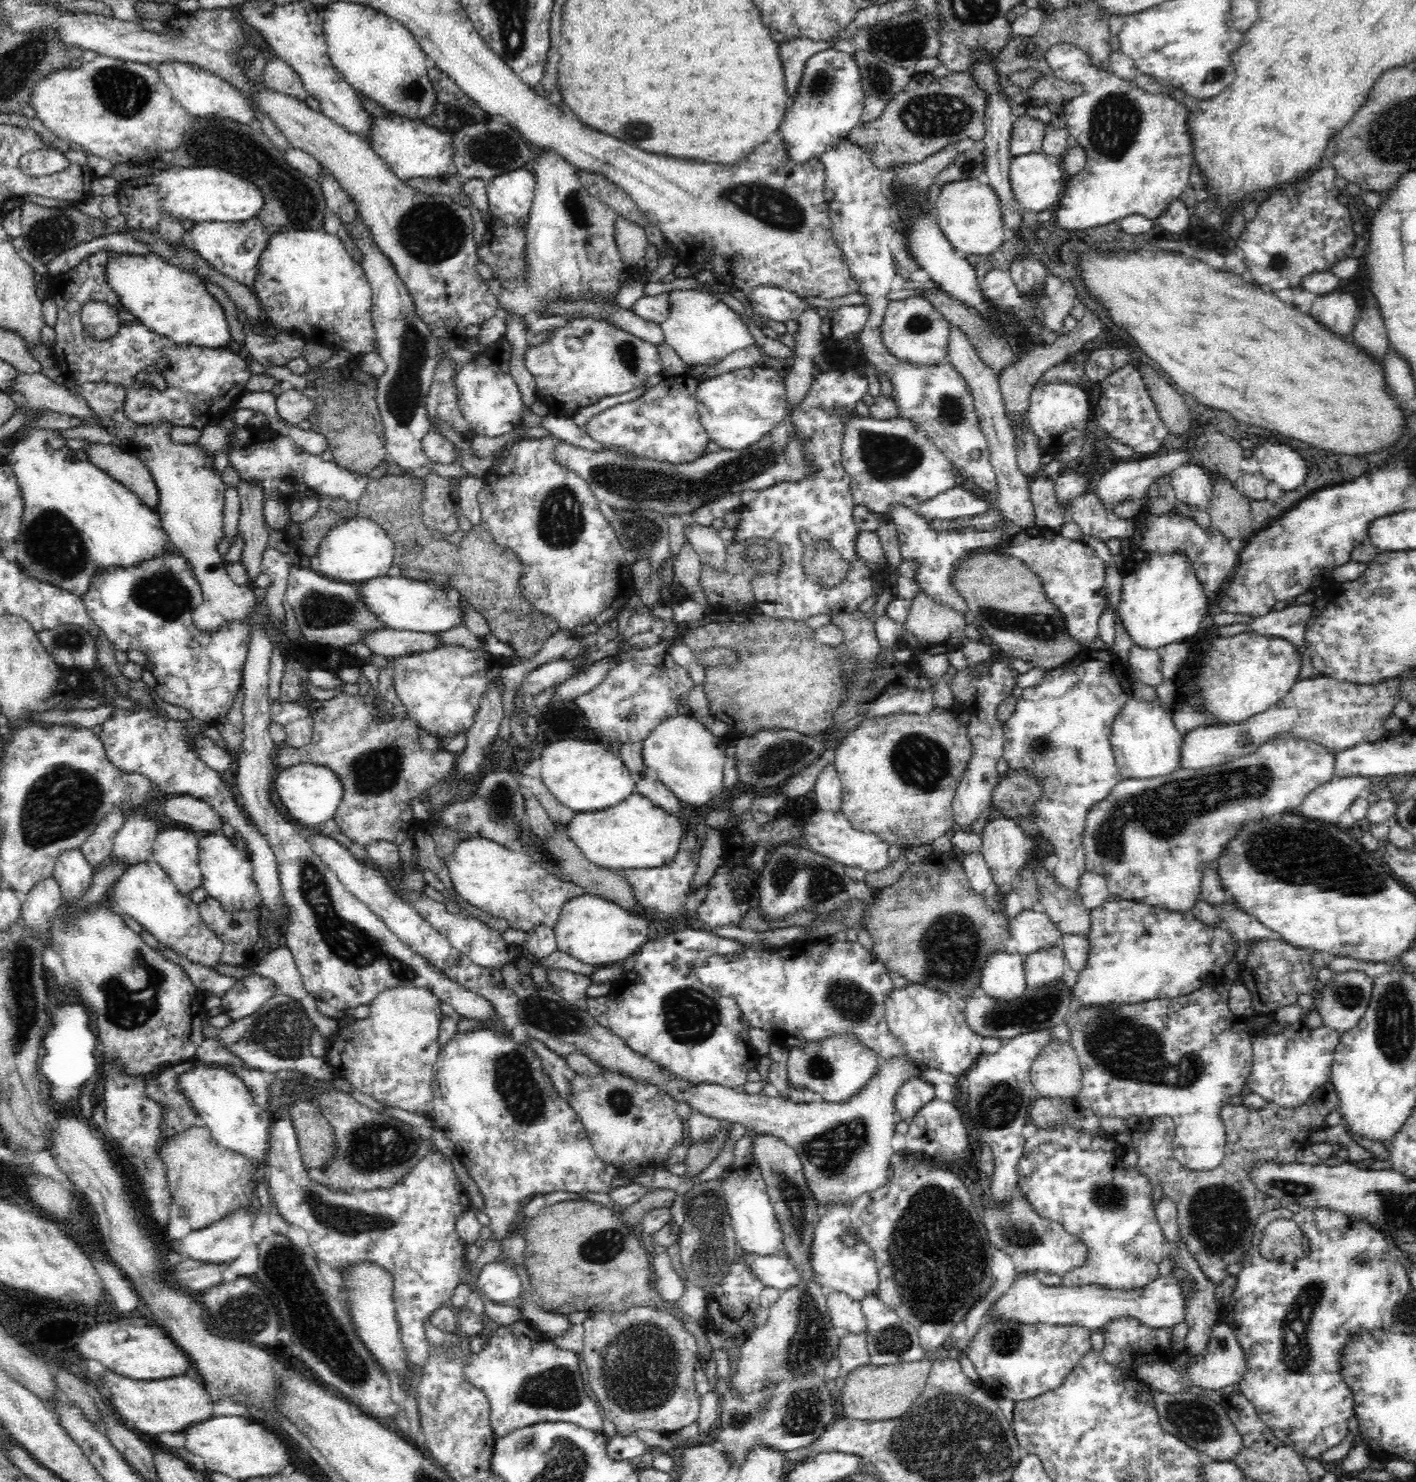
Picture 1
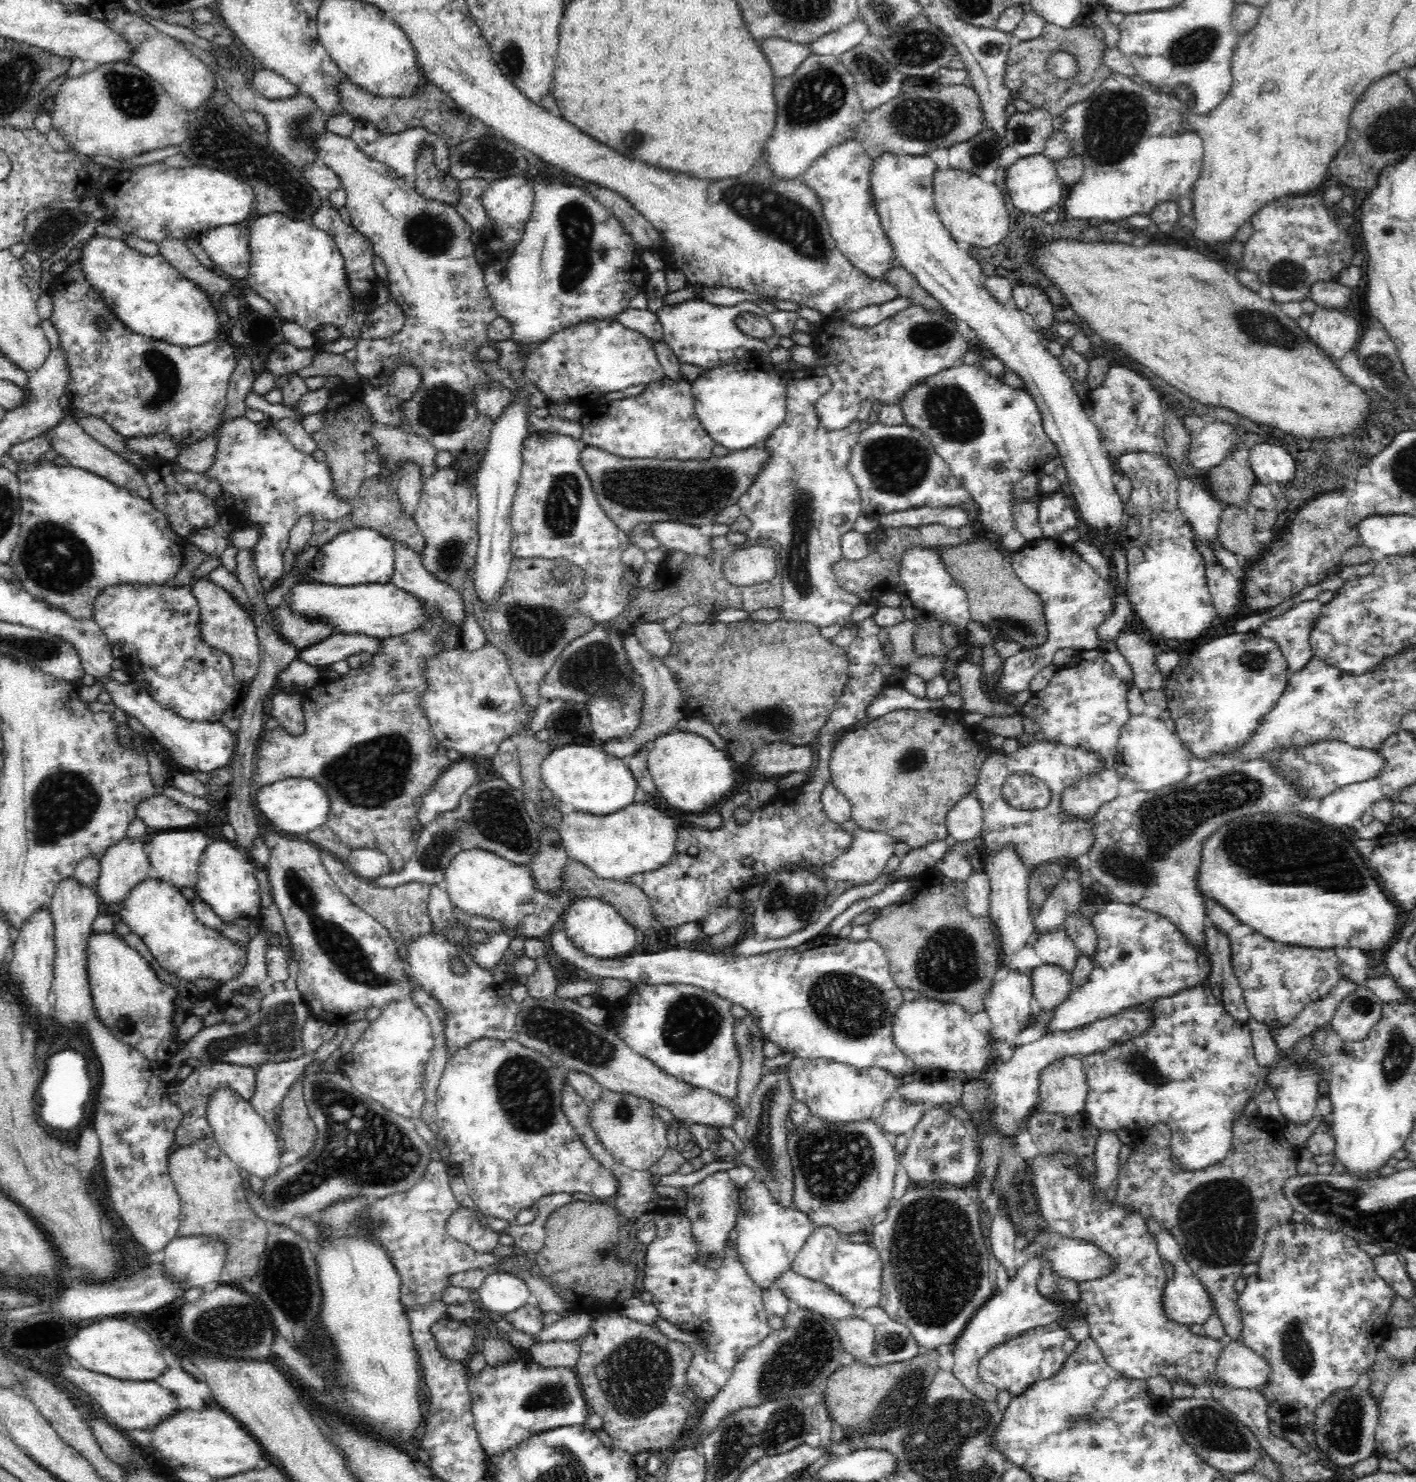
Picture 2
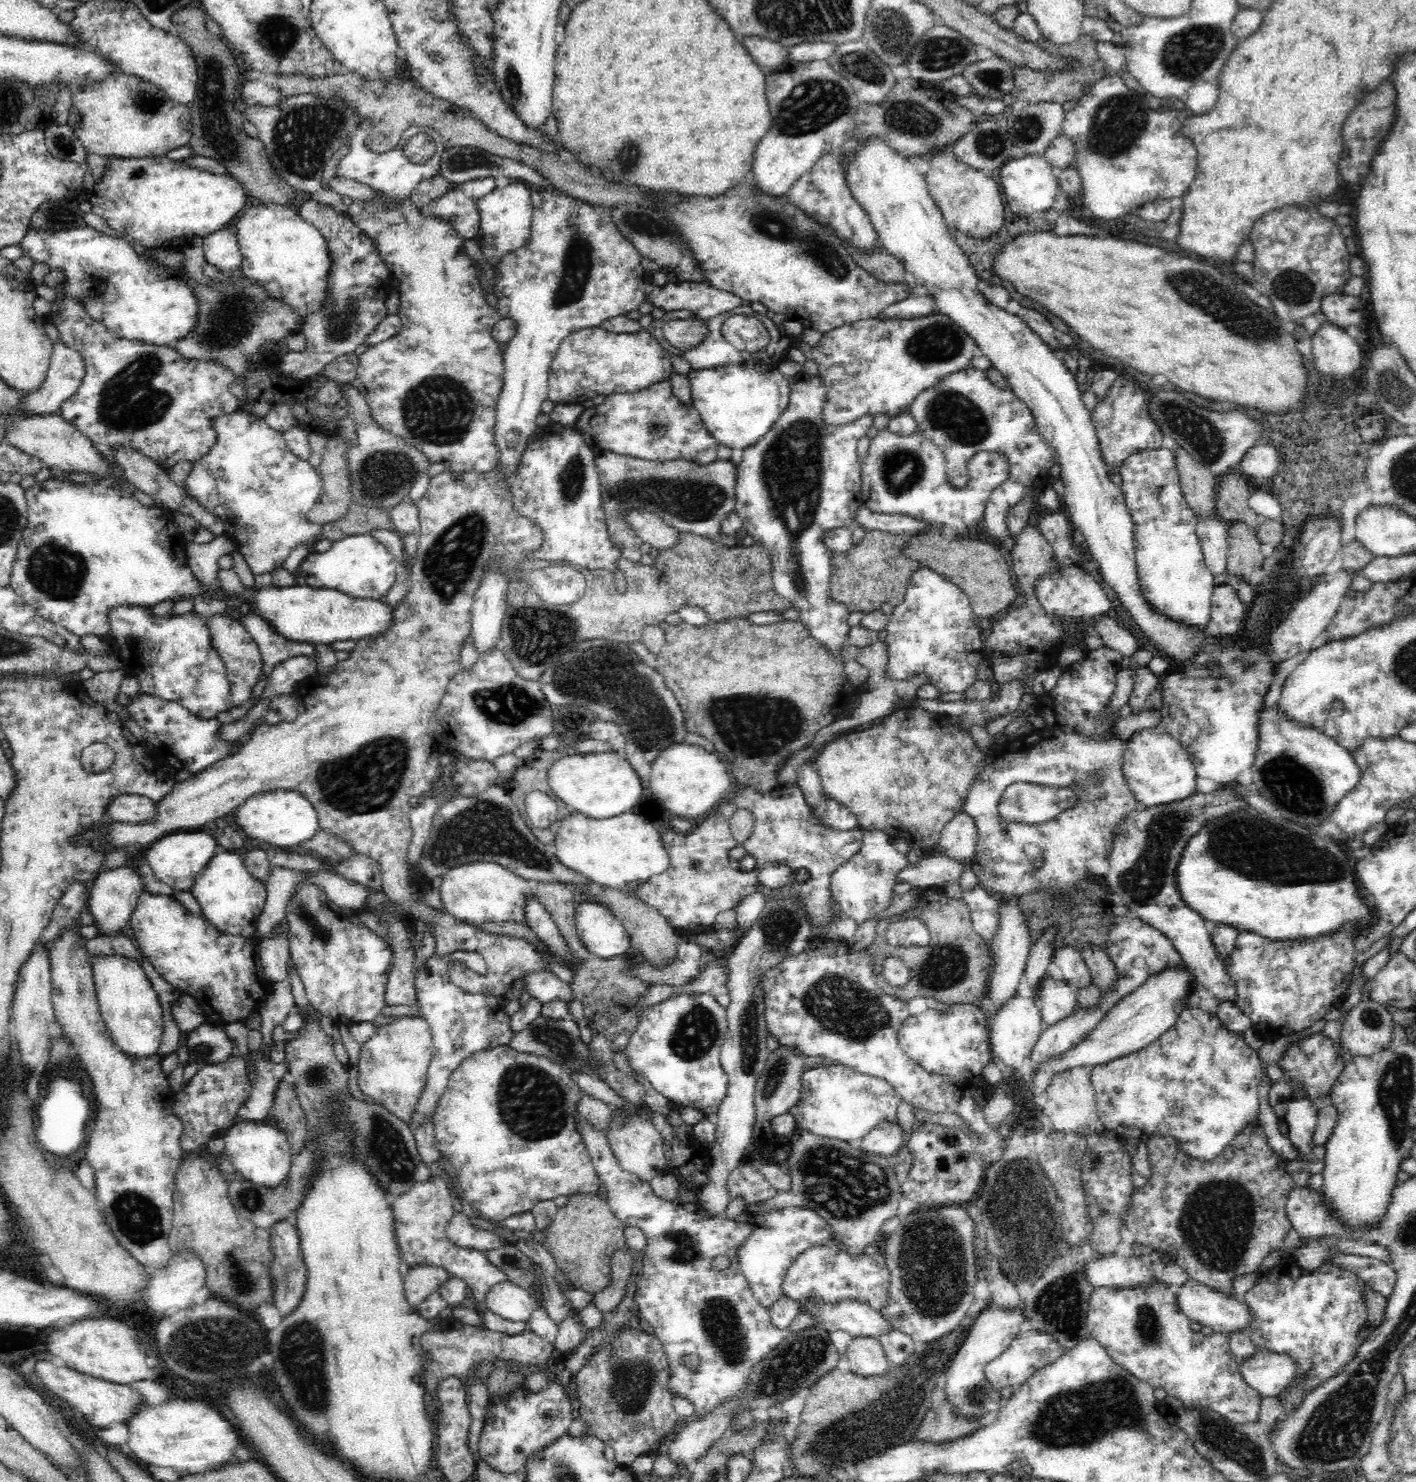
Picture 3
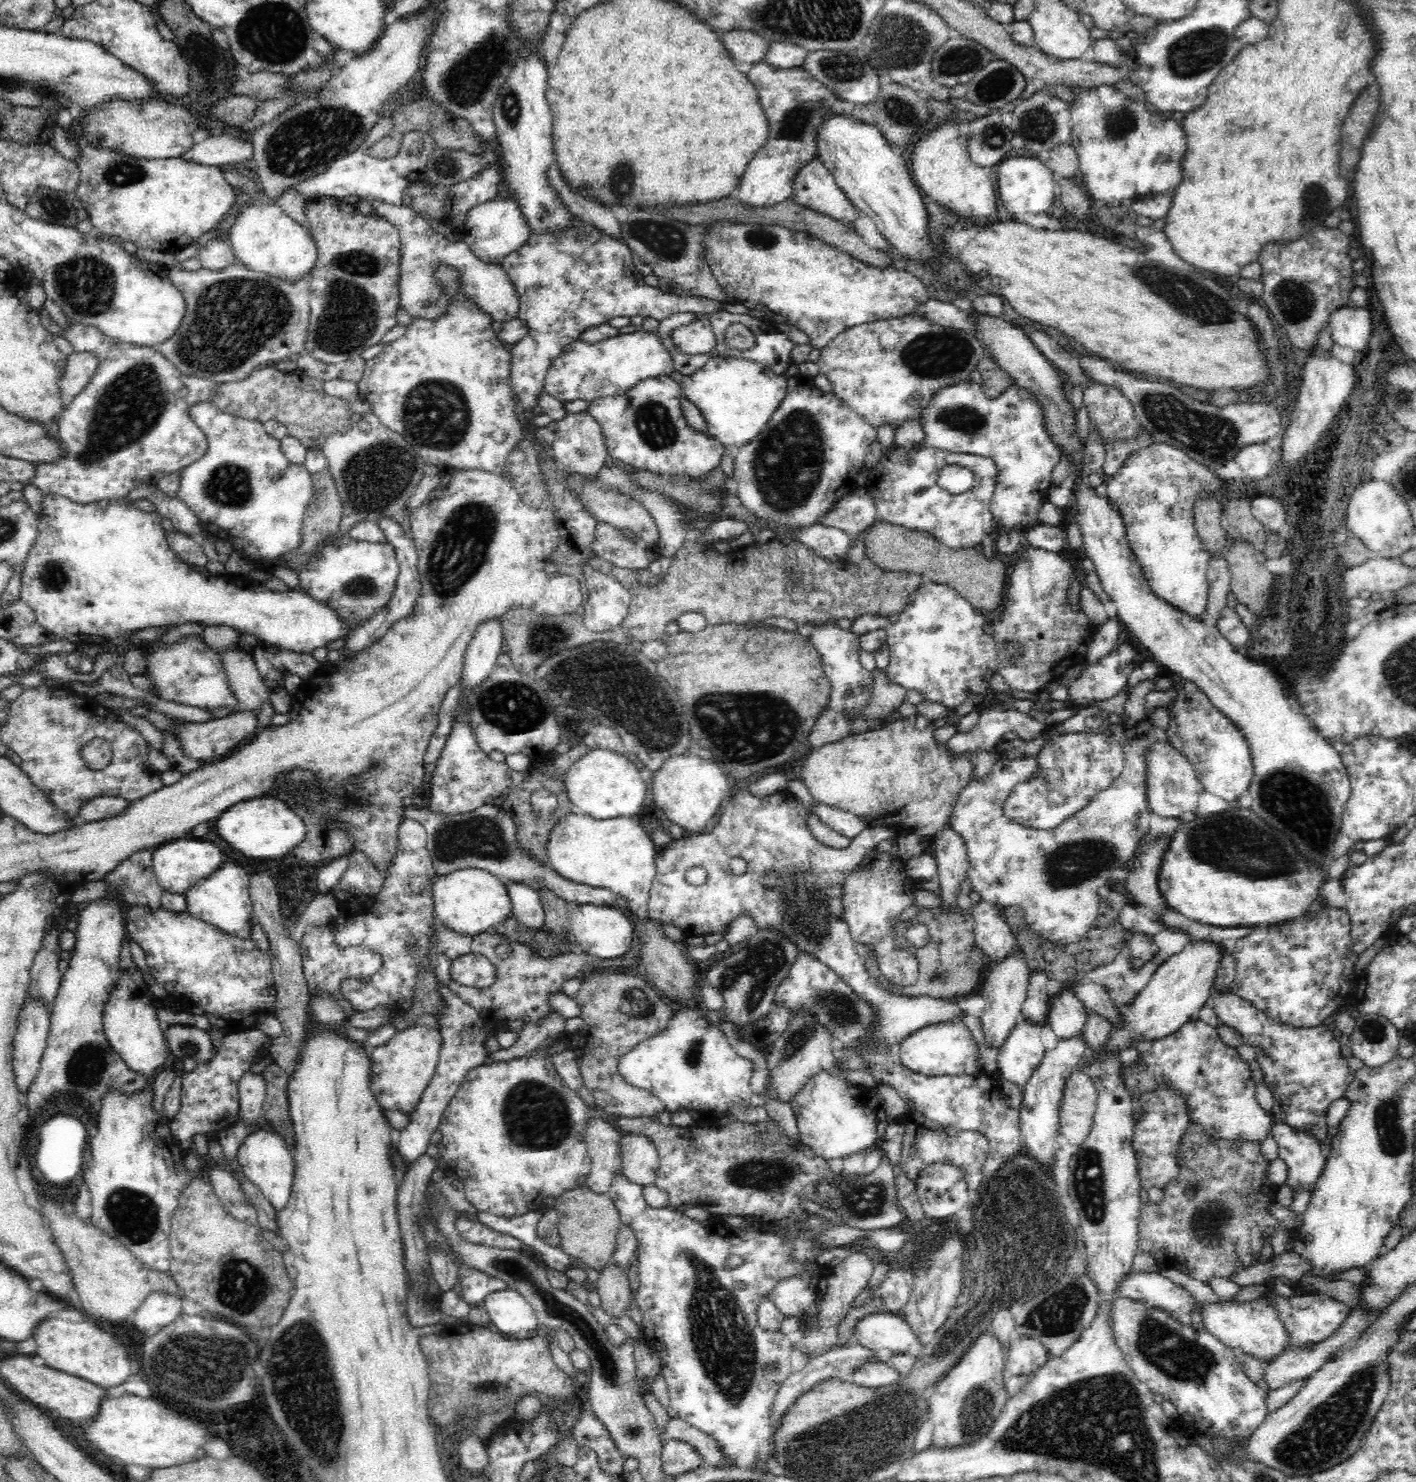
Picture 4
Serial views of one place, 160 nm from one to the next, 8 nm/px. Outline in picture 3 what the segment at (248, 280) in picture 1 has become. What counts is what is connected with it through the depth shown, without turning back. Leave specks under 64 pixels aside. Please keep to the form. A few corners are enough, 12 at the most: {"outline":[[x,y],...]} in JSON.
{"outline":[[227,229],[203,237],[205,261],[238,273],[239,239]]}

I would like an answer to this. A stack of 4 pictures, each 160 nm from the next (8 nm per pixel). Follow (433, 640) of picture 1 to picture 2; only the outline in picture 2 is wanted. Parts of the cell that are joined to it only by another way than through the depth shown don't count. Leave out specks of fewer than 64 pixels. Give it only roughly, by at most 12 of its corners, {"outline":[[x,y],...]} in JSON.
{"outline":[[334,632],[297,658],[324,668],[361,652],[377,653],[384,638]]}

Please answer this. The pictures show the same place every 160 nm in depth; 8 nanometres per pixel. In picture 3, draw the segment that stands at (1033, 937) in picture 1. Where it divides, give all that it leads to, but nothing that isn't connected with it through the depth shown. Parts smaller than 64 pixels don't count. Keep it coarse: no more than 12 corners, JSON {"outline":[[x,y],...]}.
{"outline":[[1060,946],[1052,962],[1076,990],[1092,976],[1081,951]]}

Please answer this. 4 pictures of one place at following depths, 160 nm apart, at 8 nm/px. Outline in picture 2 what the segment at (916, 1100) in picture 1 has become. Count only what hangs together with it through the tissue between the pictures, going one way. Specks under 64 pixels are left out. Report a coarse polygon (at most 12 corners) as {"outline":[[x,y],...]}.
{"outline":[[895,1091],[879,1109],[878,1125],[892,1138],[909,1135],[928,1104]]}

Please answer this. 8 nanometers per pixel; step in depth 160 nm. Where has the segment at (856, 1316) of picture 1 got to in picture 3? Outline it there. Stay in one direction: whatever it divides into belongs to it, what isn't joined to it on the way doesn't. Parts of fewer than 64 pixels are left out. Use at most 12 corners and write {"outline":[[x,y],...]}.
{"outline":[[856,1336],[847,1346],[850,1372],[891,1370],[878,1338]]}

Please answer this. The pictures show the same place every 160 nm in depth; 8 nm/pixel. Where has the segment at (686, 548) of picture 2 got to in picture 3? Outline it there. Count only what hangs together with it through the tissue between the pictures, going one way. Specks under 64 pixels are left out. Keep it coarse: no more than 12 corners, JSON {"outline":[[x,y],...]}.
{"outline":[[646,510],[626,514],[642,542],[659,551],[682,542],[682,531]]}

